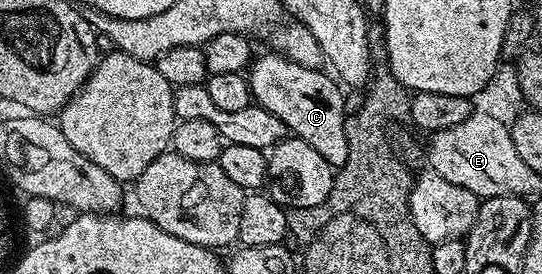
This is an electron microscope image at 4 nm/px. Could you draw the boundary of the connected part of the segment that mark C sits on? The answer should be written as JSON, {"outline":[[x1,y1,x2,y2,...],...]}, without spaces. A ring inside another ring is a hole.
{"outline":[[273,52,265,53,259,58,257,55,248,67,253,101,268,108,272,116,280,116,287,131,293,137,312,144,312,148,316,148,330,166,342,166,344,160,348,160,348,111,346,98,342,95,343,87,325,69,304,68,304,64,296,64,291,58,283,58]]}

